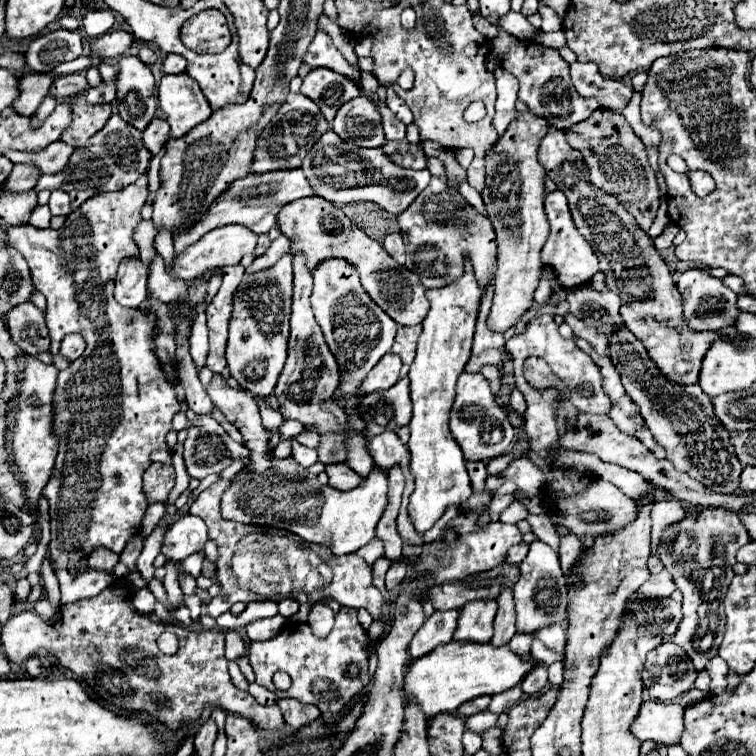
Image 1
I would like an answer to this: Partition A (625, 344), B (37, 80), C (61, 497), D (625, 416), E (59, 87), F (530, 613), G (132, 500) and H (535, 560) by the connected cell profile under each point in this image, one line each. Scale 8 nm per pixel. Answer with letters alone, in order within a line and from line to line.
A
B
C G
D
E
F H

